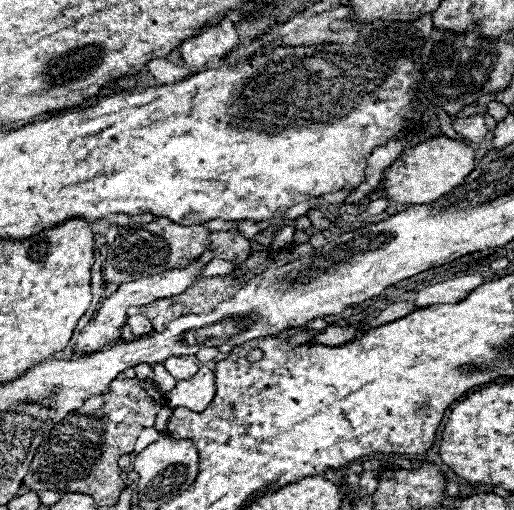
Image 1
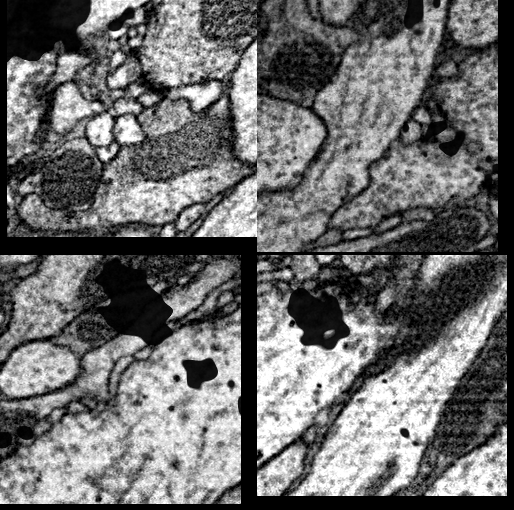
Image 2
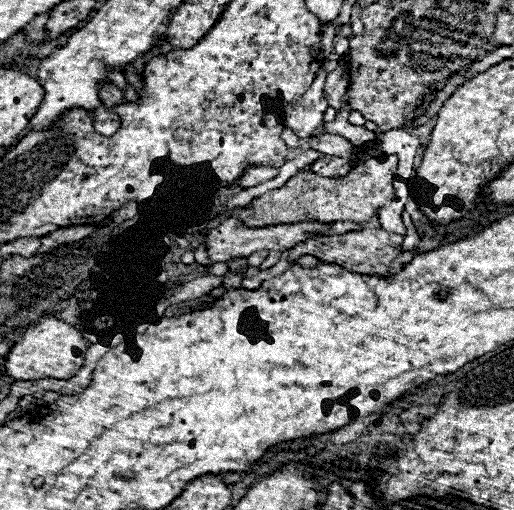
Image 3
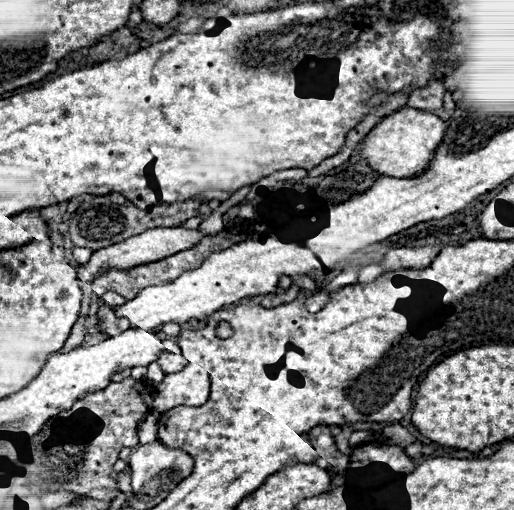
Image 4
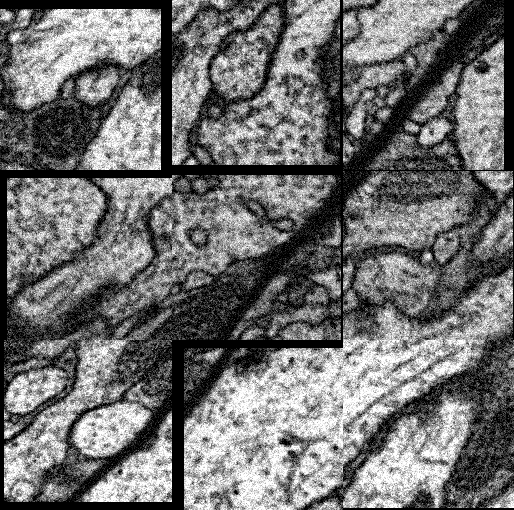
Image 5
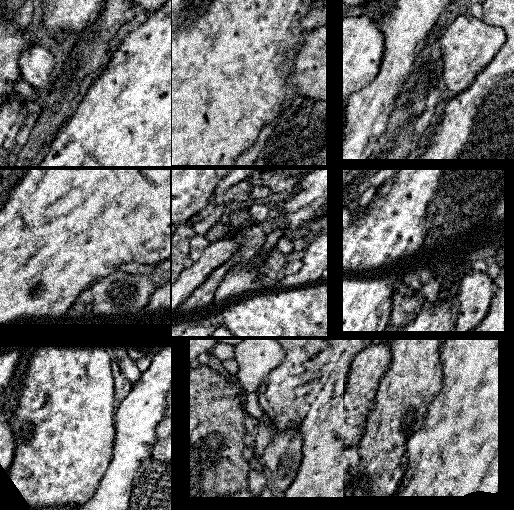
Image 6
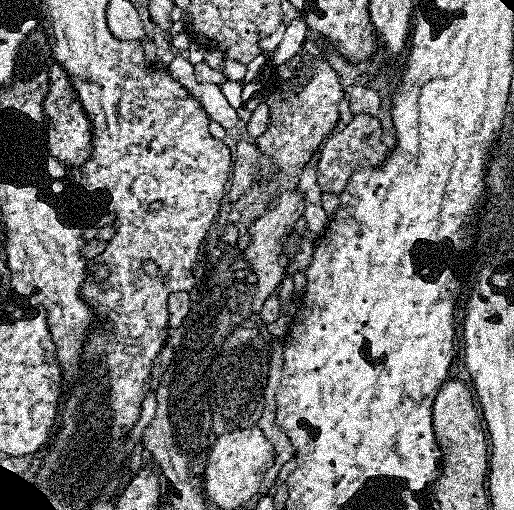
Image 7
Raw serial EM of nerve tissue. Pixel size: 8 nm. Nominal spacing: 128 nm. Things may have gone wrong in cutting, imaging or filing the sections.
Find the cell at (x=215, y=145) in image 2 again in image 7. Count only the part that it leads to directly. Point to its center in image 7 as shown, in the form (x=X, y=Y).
(x=305, y=92)

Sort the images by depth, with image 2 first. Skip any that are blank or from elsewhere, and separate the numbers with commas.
2, 5, 7, 3, 6, 4, 1

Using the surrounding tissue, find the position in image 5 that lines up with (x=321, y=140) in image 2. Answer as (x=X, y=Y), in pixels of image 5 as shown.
(x=107, y=210)

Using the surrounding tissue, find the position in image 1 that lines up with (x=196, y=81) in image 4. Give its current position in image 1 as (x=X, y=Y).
(x=238, y=108)

